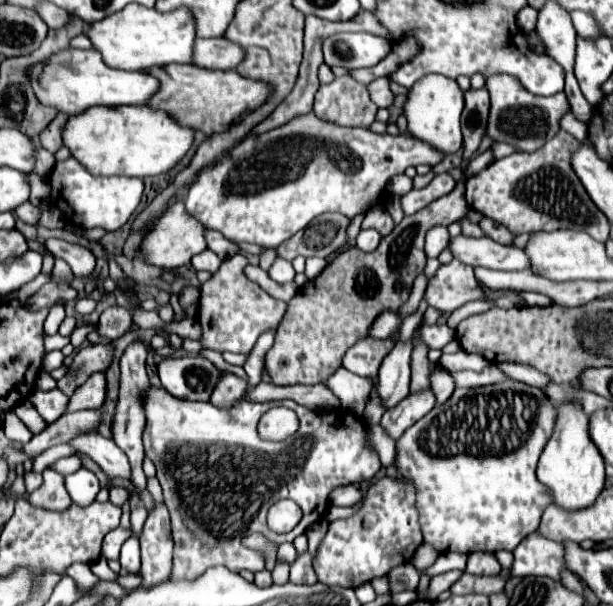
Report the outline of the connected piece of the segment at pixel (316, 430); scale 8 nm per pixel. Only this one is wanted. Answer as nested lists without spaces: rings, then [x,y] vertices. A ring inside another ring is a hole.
[[[148,385],[148,389],[142,393],[142,409],[146,415],[146,429],[144,429],[146,457],[156,465],[156,477],[162,485],[164,501],[166,507],[170,509],[172,523],[174,517],[180,515],[188,531],[194,535],[196,545],[200,547],[200,551],[188,551],[188,543],[180,543],[180,545],[174,543],[174,569],[172,569],[174,581],[196,579],[208,567],[216,567],[216,565],[226,565],[230,571],[242,571],[242,569],[248,569],[252,573],[262,571],[264,559],[258,553],[240,545],[240,539],[246,533],[260,531],[268,539],[274,539],[278,543],[294,539],[296,535],[304,533],[312,523],[324,519],[328,495],[332,493],[332,489],[340,485],[370,481],[380,471],[380,461],[376,453],[370,451],[366,441],[366,425],[362,427],[358,417],[354,417],[352,413],[344,415],[340,409],[328,413],[316,413],[294,401],[270,401],[270,403],[240,401],[230,411],[222,411],[212,403],[196,403],[196,401],[172,397],[166,389],[156,385]],[[280,405],[292,409],[298,415],[300,429],[282,443],[260,439],[256,435],[256,423],[268,409]],[[278,499],[296,501],[304,513],[302,521],[292,529],[292,533],[274,535],[272,531],[268,531],[266,513],[268,507]]]

